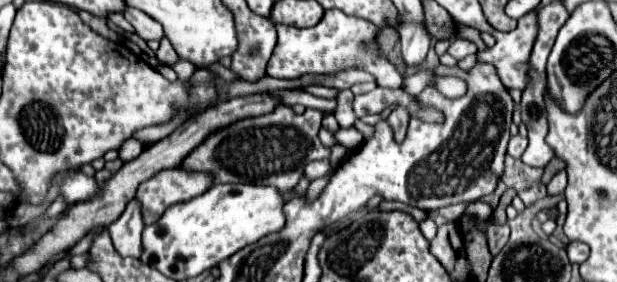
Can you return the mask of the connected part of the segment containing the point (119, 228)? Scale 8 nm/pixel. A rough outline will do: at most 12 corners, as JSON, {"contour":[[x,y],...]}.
{"contour":[[126,205],[120,219],[108,227],[116,251],[140,255],[142,205]]}

